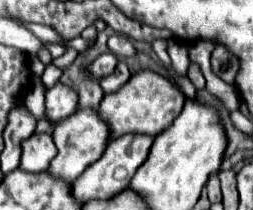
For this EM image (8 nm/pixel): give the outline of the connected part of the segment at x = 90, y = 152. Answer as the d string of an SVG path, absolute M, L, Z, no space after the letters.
M87 108L87 110L79 110L73 116L57 122L53 130L53 140L57 146L57 156L51 160L47 172L57 180L73 182L77 176L81 176L81 172L87 166L91 166L103 154L107 140L109 140L109 128L105 126L105 122L99 118L95 110Z

